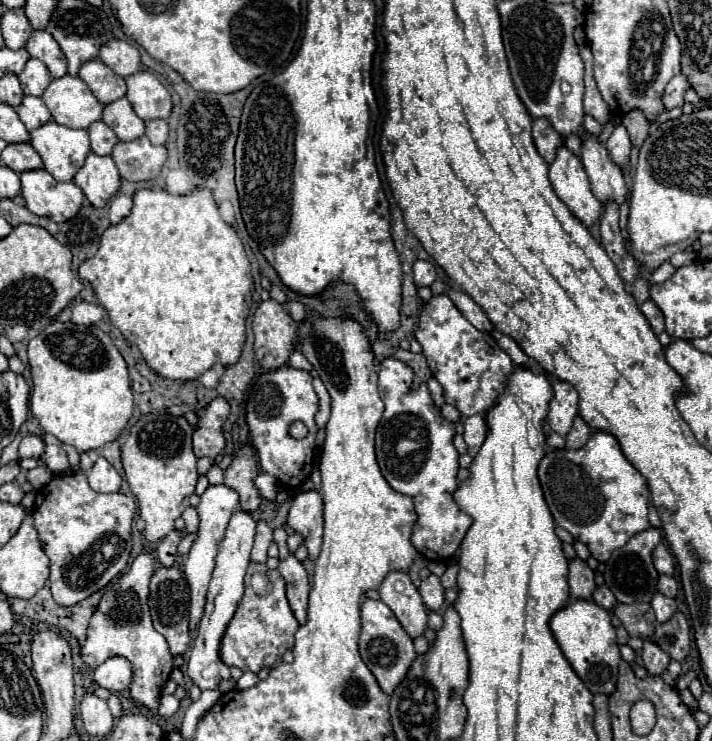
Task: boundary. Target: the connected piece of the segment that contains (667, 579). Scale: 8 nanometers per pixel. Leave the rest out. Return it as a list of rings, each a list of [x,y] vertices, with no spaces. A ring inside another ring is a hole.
[[[660,575],[658,577],[658,591],[662,593],[662,595],[666,595],[666,597],[676,597],[676,581],[674,581],[674,577],[670,577],[670,575]]]

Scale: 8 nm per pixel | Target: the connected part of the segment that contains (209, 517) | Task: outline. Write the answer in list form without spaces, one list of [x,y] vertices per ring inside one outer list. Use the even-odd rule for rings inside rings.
[[[210,485],[204,495],[200,497],[200,505],[198,505],[198,515],[200,515],[200,527],[198,527],[198,537],[186,557],[184,563],[184,575],[190,587],[190,631],[194,631],[200,623],[200,615],[204,615],[204,599],[208,593],[208,583],[210,583],[210,575],[214,569],[214,557],[218,553],[218,543],[224,537],[226,525],[232,517],[232,513],[238,509],[238,495],[236,491],[232,491],[230,487],[222,485]]]

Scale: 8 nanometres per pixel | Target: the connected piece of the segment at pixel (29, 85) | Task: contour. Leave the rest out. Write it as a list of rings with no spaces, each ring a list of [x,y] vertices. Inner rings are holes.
[[[28,59],[24,71],[18,75],[22,89],[26,95],[42,95],[44,89],[48,87],[48,83],[52,81],[46,65],[40,59]]]

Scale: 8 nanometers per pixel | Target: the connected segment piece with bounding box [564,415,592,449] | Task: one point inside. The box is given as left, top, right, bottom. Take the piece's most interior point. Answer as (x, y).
(580, 432)

